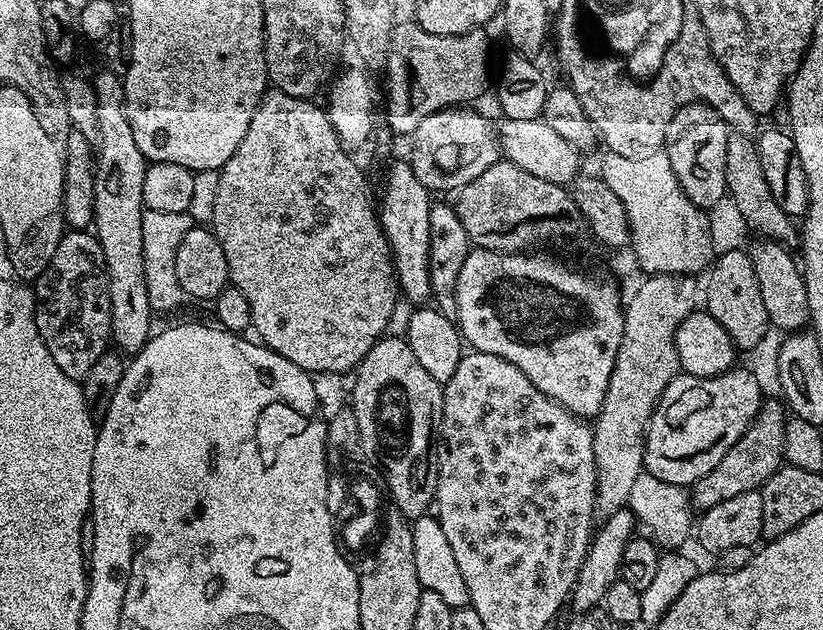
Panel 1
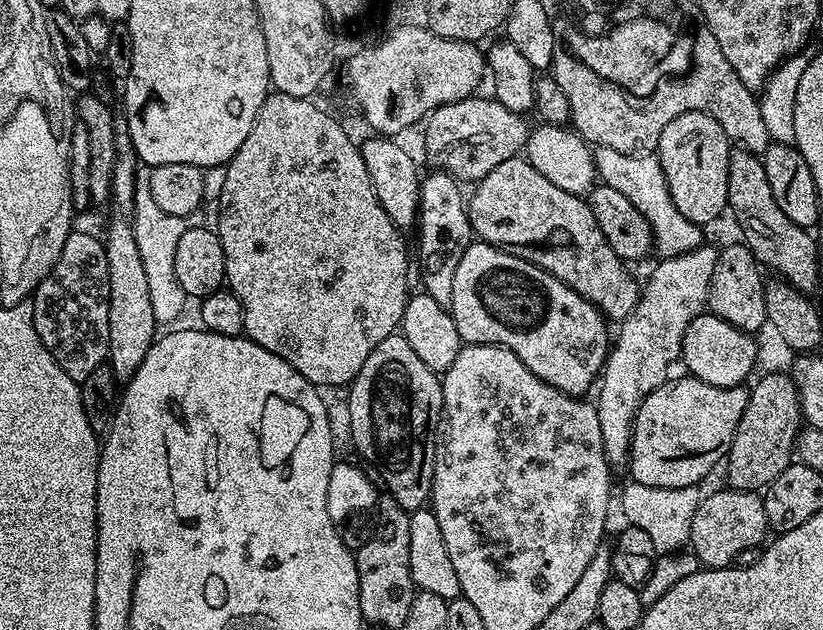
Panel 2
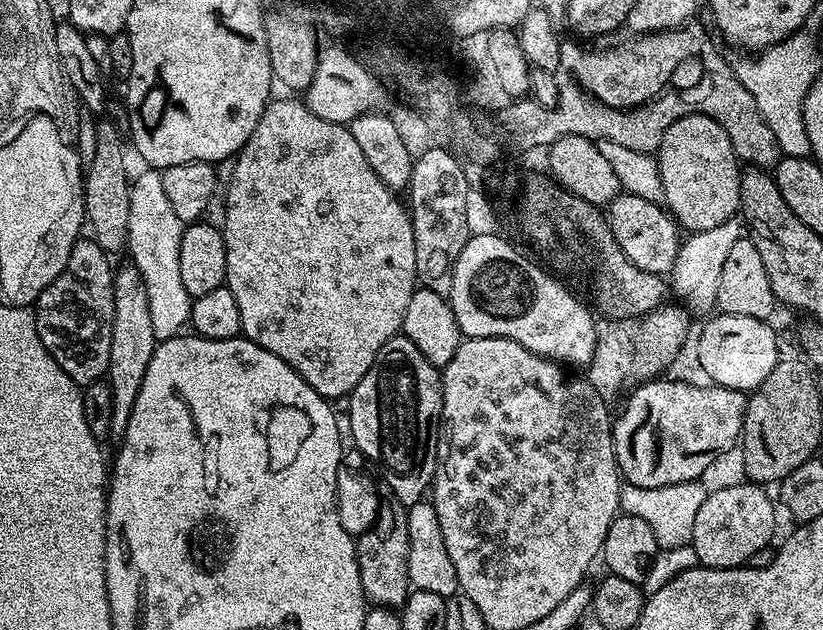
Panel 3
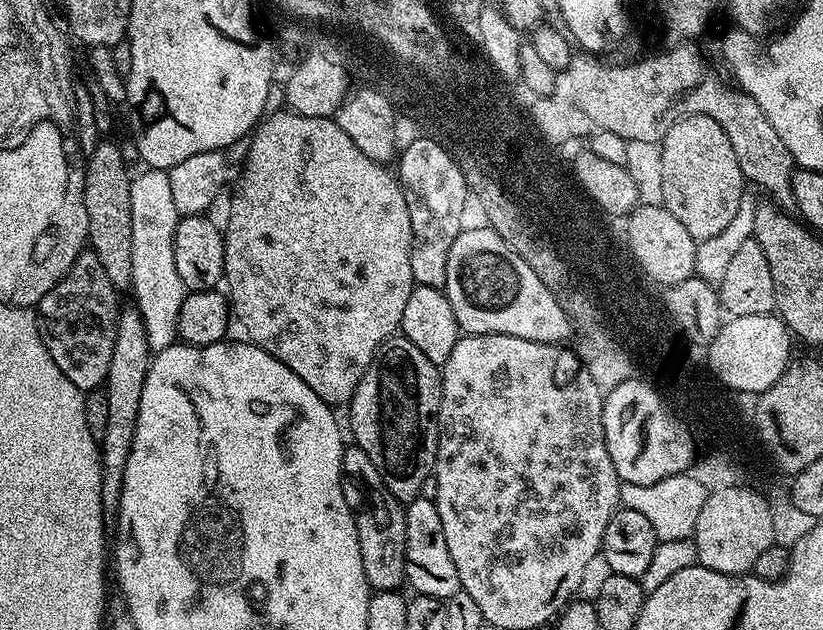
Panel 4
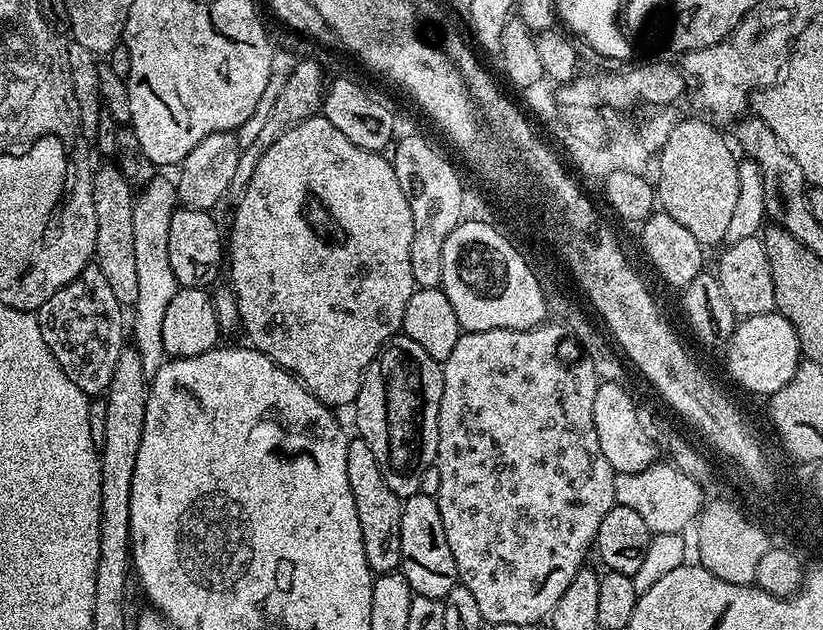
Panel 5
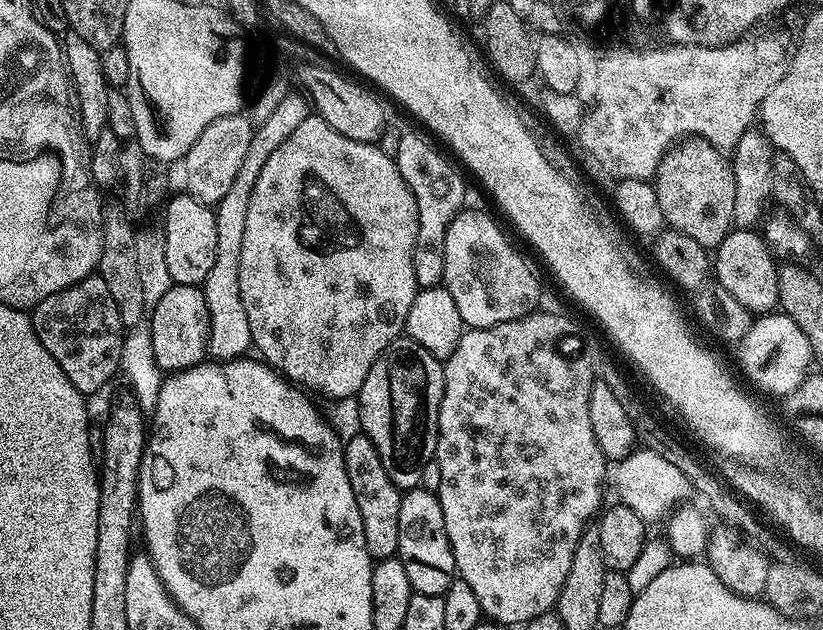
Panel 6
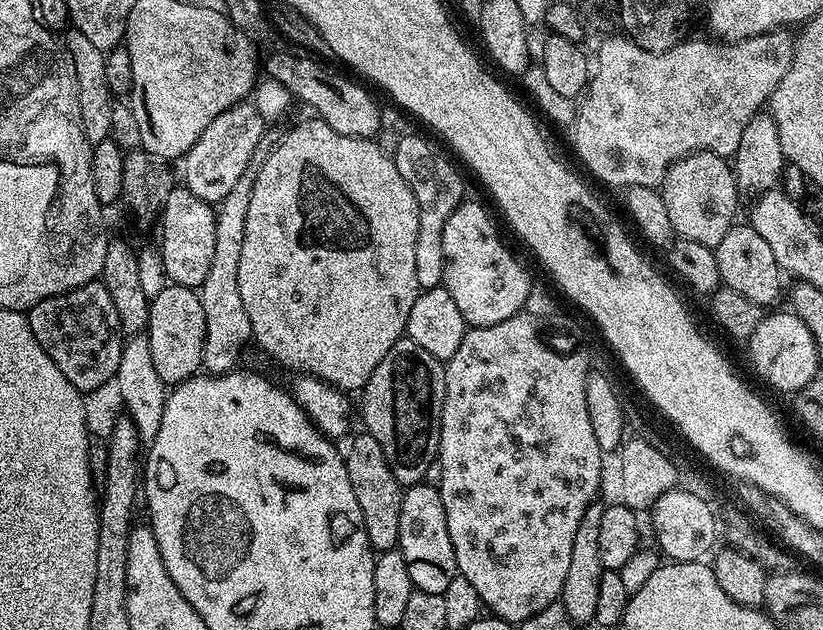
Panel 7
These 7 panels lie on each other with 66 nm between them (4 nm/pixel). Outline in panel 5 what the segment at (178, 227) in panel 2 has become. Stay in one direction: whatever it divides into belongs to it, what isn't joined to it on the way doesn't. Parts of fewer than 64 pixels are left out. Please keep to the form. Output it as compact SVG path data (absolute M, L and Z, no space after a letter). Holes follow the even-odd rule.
M156 176L144 189L135 193L134 206L134 259L138 265L138 302L134 305L136 325L131 325L130 340L138 358L142 358L142 370L151 374L160 369L166 357L162 346L162 322L166 308L174 298L178 287L174 270L170 270L170 218L178 207L176 181Z

